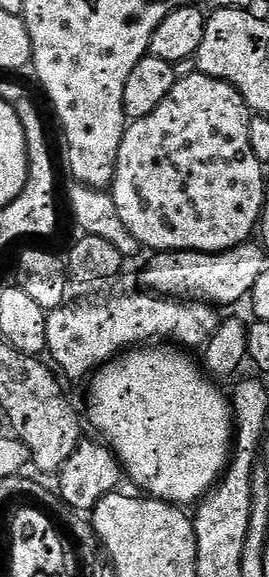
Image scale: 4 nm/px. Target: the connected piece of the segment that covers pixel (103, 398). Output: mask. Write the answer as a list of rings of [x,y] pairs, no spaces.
[[[139,346],[133,350],[127,350],[121,356],[113,359],[104,367],[98,369],[89,377],[90,393],[86,396],[86,416],[90,419],[90,424],[99,432],[101,439],[105,441],[111,452],[118,457],[121,467],[139,484],[141,491],[147,497],[155,500],[162,500],[166,504],[175,506],[197,505],[202,497],[214,487],[222,478],[222,473],[230,464],[232,449],[236,439],[234,430],[234,410],[232,400],[217,388],[215,381],[204,371],[203,365],[193,360],[193,355],[187,354],[178,346]]]

